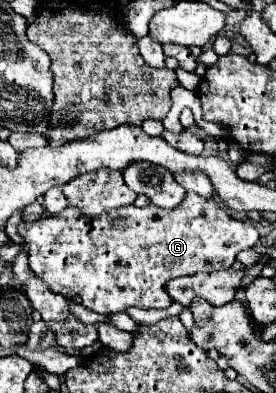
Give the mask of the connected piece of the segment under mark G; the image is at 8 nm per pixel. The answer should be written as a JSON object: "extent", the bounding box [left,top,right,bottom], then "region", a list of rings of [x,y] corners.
{"extent":[19,191,257,315],"region":[[[189,191],[183,199],[183,203],[179,207],[175,207],[175,211],[163,211],[161,207],[155,207],[153,203],[145,205],[145,207],[135,207],[135,205],[127,205],[127,207],[119,207],[117,211],[113,213],[103,213],[103,215],[83,215],[77,207],[67,207],[63,209],[59,215],[45,215],[41,217],[39,221],[31,221],[31,223],[19,223],[19,233],[21,237],[25,239],[25,243],[29,245],[29,267],[31,271],[35,271],[35,275],[39,275],[49,287],[51,291],[63,295],[63,297],[75,297],[79,295],[85,303],[85,307],[89,311],[95,311],[95,313],[103,313],[103,315],[111,315],[111,313],[125,313],[127,307],[141,307],[141,309],[167,309],[173,301],[171,299],[165,299],[165,285],[179,277],[179,275],[195,275],[195,273],[211,273],[211,271],[219,271],[219,269],[229,269],[237,257],[239,251],[245,251],[245,249],[251,249],[255,243],[257,243],[257,229],[251,225],[251,223],[245,223],[245,221],[239,221],[239,219],[233,219],[217,201],[215,197],[213,199],[203,199],[199,195],[195,195],[193,191]]]}

